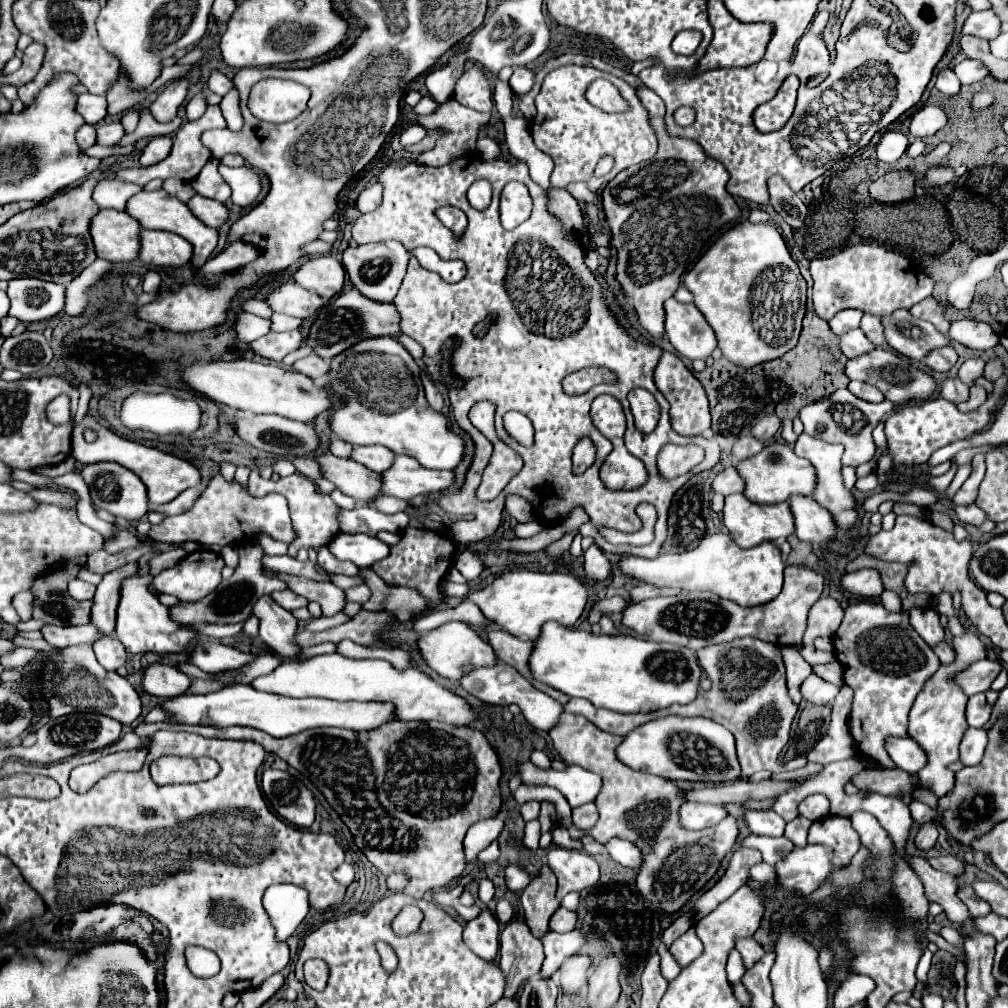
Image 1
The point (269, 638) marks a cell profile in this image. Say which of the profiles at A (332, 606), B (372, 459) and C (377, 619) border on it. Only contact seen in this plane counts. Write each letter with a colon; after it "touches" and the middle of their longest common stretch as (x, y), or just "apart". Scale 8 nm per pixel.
A: apart
B: apart
C: touches (295, 642)

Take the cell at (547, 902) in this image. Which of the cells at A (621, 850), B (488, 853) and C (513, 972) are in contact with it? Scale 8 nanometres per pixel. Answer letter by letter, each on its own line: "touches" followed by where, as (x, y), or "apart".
A: apart
B: apart
C: touches (531, 930)

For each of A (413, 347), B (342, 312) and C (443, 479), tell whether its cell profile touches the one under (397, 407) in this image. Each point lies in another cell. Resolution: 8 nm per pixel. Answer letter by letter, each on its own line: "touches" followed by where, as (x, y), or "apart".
A: touches (406, 349)
B: touches (358, 341)
C: touches (421, 464)

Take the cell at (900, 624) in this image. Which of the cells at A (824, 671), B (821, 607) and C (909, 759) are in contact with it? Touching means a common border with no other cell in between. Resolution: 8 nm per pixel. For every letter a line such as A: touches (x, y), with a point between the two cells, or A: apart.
A: touches (842, 670)
B: touches (839, 624)
C: touches (885, 748)

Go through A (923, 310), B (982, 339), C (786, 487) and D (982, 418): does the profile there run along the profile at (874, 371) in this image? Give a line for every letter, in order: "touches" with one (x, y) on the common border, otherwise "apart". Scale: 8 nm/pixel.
A: apart
B: apart
C: apart
D: touches (915, 402)

